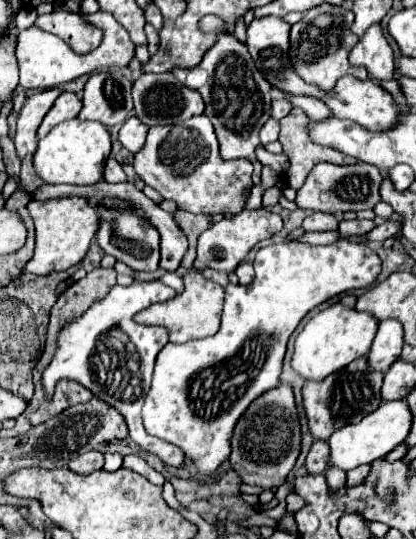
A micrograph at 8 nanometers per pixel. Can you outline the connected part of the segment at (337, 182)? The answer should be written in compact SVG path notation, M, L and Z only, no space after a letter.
M317 163L307 175L305 185L297 191L295 203L299 209L325 211L335 217L341 217L345 211L373 209L375 203L381 201L379 185L381 185L381 173L377 167L369 163L357 163L349 167L339 167L333 163Z

